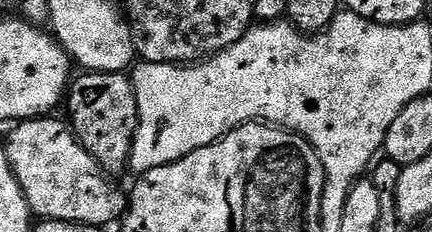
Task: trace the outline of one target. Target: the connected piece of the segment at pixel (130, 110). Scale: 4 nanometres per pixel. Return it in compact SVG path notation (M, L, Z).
M86 72L68 86L70 118L68 125L78 142L95 158L107 175L127 169L130 149L138 127L138 105L133 81L125 73L95 74Z

